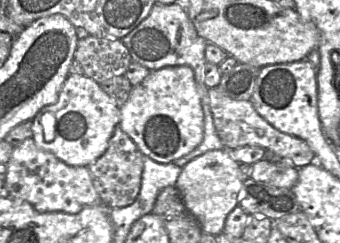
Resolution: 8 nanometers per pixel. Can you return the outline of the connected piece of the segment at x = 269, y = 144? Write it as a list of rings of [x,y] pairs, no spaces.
[[[218,86],[210,88],[208,96],[216,132],[228,150],[234,150],[243,146],[260,146],[267,152],[287,159],[296,168],[310,164],[315,157],[314,152],[304,140],[274,128],[258,114],[251,101],[234,100]]]

